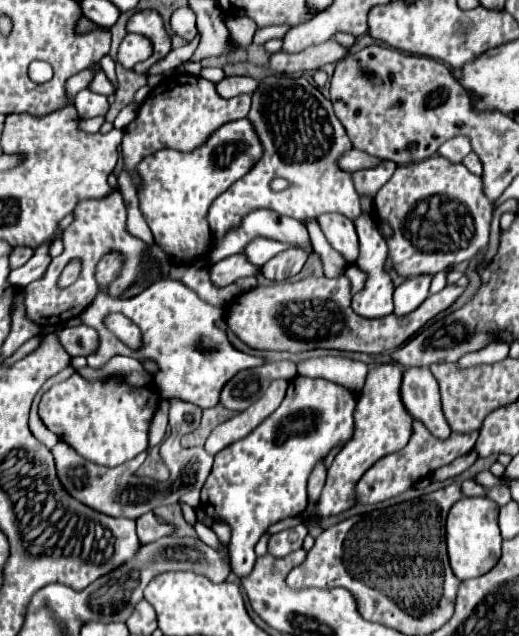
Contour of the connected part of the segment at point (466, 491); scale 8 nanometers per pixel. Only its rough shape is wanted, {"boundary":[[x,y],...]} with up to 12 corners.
{"boundary":[[474,479],[460,485],[464,497],[484,497],[486,489]]}

